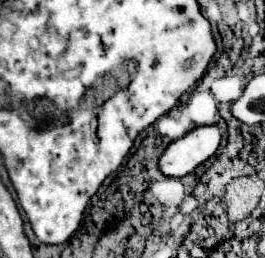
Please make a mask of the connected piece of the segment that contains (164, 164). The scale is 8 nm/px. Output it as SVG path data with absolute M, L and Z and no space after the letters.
M217 124L197 126L179 140L173 140L159 160L159 168L165 176L181 178L193 172L201 162L211 158L221 144L221 132Z

